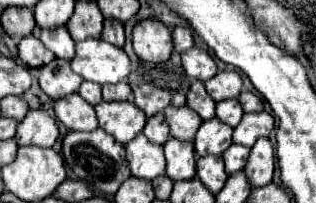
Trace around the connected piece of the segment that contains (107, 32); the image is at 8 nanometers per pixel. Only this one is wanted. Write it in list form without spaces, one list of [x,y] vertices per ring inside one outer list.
[[[105,19],[105,27],[103,27],[103,35],[101,35],[107,43],[113,43],[117,47],[123,47],[125,43],[125,33],[123,33],[123,23],[115,21],[115,19]]]

